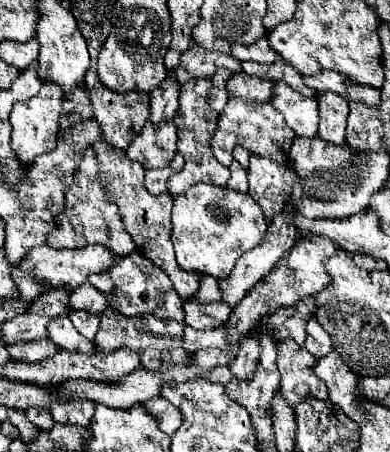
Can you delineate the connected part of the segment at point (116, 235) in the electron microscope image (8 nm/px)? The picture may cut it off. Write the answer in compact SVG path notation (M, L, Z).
M93 148L85 150L75 180L65 192L65 210L61 212L55 230L47 236L47 246L51 248L83 248L89 244L107 246L115 256L127 256L135 250L133 238L123 228L117 206L107 202L105 198L105 192L99 182L99 170Z

